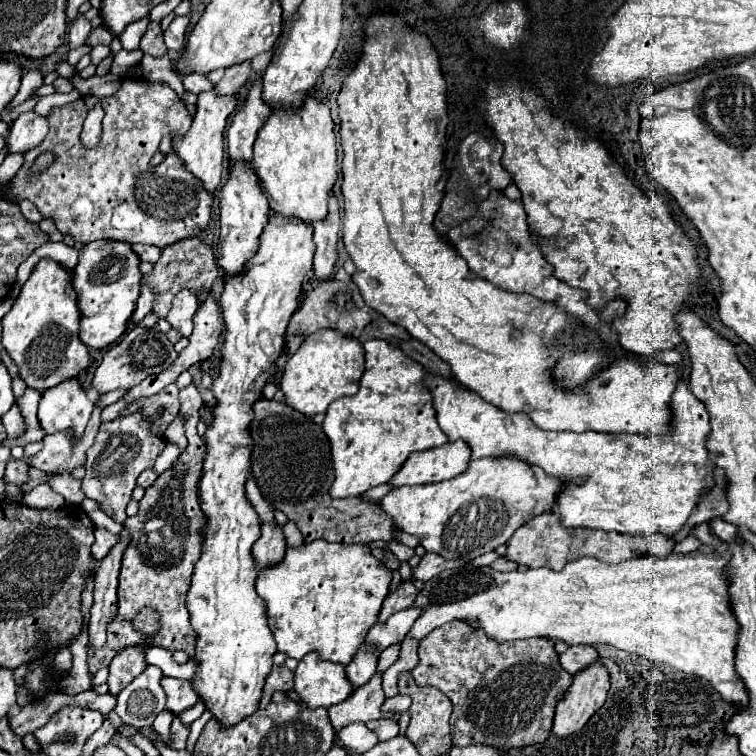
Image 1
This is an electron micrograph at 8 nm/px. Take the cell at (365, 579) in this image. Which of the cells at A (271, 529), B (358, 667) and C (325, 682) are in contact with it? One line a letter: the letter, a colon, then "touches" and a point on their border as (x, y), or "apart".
A: touches (277, 562)
B: touches (355, 652)
C: touches (321, 658)

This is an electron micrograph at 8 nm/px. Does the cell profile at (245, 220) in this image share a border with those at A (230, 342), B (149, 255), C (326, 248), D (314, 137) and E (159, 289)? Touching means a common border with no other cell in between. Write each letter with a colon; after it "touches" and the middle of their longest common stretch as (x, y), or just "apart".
A: touches (256, 251)
B: apart
C: apart
D: touches (261, 188)
E: touches (215, 258)

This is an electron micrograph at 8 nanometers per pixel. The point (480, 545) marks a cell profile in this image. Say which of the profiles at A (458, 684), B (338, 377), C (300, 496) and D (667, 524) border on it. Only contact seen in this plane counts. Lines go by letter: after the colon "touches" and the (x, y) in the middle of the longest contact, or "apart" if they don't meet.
A: apart
B: apart
C: touches (389, 515)
D: touches (530, 464)

